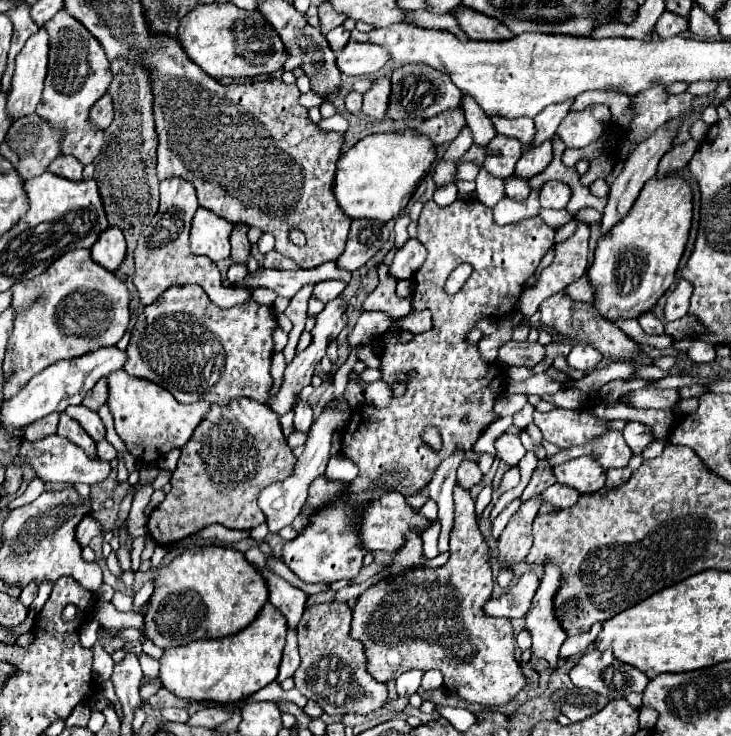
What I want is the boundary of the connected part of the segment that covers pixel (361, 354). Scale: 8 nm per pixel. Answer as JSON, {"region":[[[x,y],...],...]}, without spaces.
{"region":[[[363,345],[358,351],[358,360],[364,362],[370,368],[378,369],[380,366],[379,358],[371,351],[370,347]]]}

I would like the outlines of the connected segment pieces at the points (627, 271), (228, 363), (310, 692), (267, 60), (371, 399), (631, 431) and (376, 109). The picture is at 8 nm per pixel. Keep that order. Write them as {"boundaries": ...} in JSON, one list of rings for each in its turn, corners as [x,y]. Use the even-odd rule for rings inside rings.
{"boundaries":[[[[679,176],[651,178],[645,182],[629,214],[603,234],[595,248],[589,278],[595,288],[595,308],[615,322],[637,318],[651,310],[675,280],[693,216],[693,190]]],[[[171,286],[137,318],[123,370],[163,386],[181,404],[199,400],[227,404],[235,398],[251,398],[265,404],[273,386],[269,366],[275,328],[273,308],[253,298],[233,308],[219,308],[201,286]]],[[[345,602],[309,604],[299,622],[299,652],[301,664],[293,674],[295,688],[309,700],[317,702],[323,712],[333,716],[343,714],[369,714],[387,702],[387,686],[379,684],[365,670],[363,646],[349,636],[351,610]]],[[[229,2],[197,4],[197,8],[181,20],[177,36],[187,56],[217,80],[273,74],[281,70],[287,60],[287,50],[279,34],[263,14],[259,10],[241,10]],[[235,50],[239,50],[239,60],[235,60]]],[[[377,380],[377,382],[367,384],[364,397],[367,404],[372,403],[378,408],[383,408],[391,401],[391,390],[387,388],[387,384],[383,380]]],[[[627,422],[625,430],[623,430],[623,438],[633,454],[641,454],[647,448],[647,444],[653,442],[651,430],[639,422]]],[[[377,78],[371,88],[363,94],[363,114],[371,116],[371,118],[377,118],[377,120],[383,120],[385,118],[385,112],[387,112],[387,98],[389,98],[389,92],[391,92],[391,84],[387,78]]]]}

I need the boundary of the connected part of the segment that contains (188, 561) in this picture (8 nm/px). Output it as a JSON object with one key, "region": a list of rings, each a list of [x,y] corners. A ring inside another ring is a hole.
{"region":[[[195,546],[183,550],[173,562],[163,564],[153,572],[153,586],[155,588],[149,598],[147,612],[143,616],[143,634],[163,650],[183,646],[199,638],[219,638],[237,634],[255,620],[263,604],[267,602],[267,586],[259,578],[259,574],[255,574],[255,568],[245,560],[243,552],[225,546]]]}

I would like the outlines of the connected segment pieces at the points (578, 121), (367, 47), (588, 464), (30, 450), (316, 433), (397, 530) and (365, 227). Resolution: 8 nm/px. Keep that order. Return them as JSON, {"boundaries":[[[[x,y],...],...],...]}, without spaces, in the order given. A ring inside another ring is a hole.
{"boundaries":[[[[596,104],[585,108],[583,112],[567,114],[561,124],[561,140],[567,148],[583,148],[597,138],[601,138],[603,122],[607,122],[607,128],[611,124],[611,111],[605,104]]],[[[351,40],[347,48],[337,54],[337,68],[345,76],[365,76],[365,74],[379,72],[389,58],[391,54],[377,44],[371,42],[361,44]]],[[[579,456],[553,468],[557,482],[579,490],[581,494],[599,492],[605,486],[605,470],[591,458]]],[[[57,434],[51,436],[51,438],[43,438],[39,442],[23,442],[21,444],[21,452],[19,452],[19,462],[29,462],[43,482],[69,482],[69,484],[85,482],[85,484],[99,484],[111,472],[111,466],[109,466],[107,460],[89,458],[83,448],[75,446],[73,442],[69,442],[67,438],[61,438]]],[[[323,408],[321,416],[313,422],[311,426],[311,432],[309,432],[309,440],[305,444],[305,452],[297,458],[297,464],[295,464],[295,470],[289,478],[285,478],[283,482],[277,482],[277,484],[269,484],[267,488],[261,490],[259,494],[259,508],[263,510],[265,518],[267,518],[267,526],[269,530],[279,530],[281,526],[289,526],[295,516],[301,512],[305,500],[307,500],[307,490],[311,486],[311,482],[315,478],[319,478],[325,468],[327,468],[327,462],[329,462],[329,448],[331,448],[331,436],[333,436],[333,430],[337,426],[343,426],[347,424],[347,418],[351,414],[349,412],[339,412],[337,408]]],[[[385,494],[381,500],[371,502],[363,510],[361,518],[361,540],[367,550],[385,550],[385,552],[395,552],[407,542],[409,532],[419,532],[423,534],[433,522],[427,520],[423,514],[419,514],[415,508],[411,508],[405,502],[403,494]]],[[[367,218],[353,220],[347,238],[347,248],[335,262],[337,268],[347,272],[359,270],[385,246],[387,240],[389,240],[389,230],[385,222]]]]}

